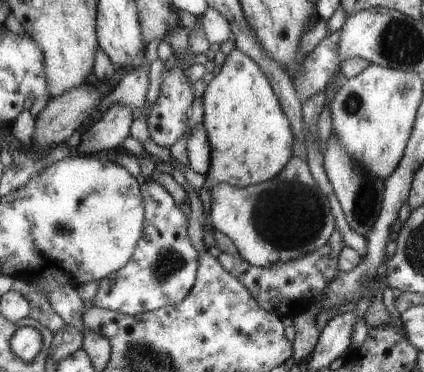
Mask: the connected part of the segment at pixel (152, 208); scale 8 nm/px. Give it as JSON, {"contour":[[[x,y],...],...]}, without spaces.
{"contour":[[[149,178],[143,186],[146,220],[143,238],[139,240],[131,260],[119,271],[98,281],[94,306],[130,316],[155,311],[164,305],[178,304],[195,286],[198,252],[188,238],[188,220],[176,206],[170,192]]]}

